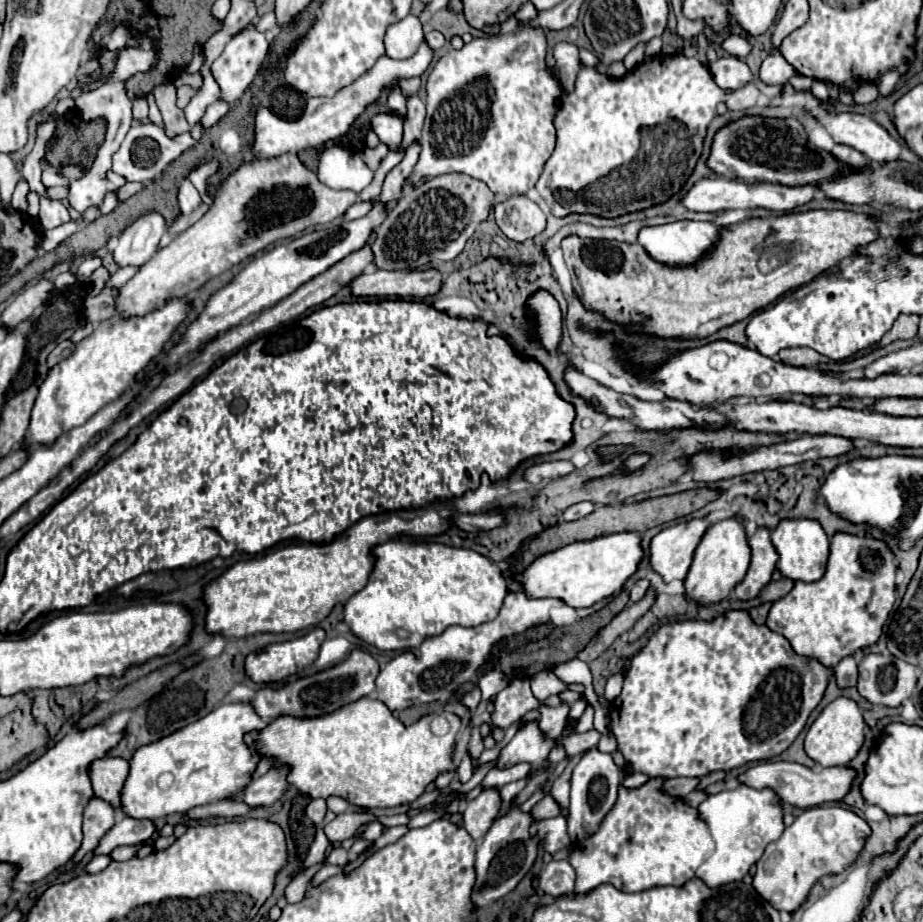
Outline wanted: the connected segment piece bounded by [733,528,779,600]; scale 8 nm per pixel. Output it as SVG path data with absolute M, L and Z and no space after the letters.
M757 528L757 532L749 538L751 546L751 564L745 578L735 586L733 594L739 600L751 600L759 594L759 590L771 580L779 554L769 538L767 528Z

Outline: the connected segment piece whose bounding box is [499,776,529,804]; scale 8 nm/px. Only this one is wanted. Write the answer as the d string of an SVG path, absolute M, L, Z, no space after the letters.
M525 776L525 778L521 778L521 780L517 780L517 782L511 782L511 784L505 784L501 790L499 790L499 796L501 796L501 802L511 802L511 798L517 794L517 792L521 792L523 788L525 788L525 784L527 784L527 780L529 780L529 776Z

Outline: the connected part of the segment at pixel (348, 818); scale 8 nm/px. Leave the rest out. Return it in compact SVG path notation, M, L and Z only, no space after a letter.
M357 812L339 814L333 822L329 822L325 826L325 834L331 842L343 842L343 840L351 838L361 824L371 822L371 820L375 820L375 816L371 816L371 814L357 814Z

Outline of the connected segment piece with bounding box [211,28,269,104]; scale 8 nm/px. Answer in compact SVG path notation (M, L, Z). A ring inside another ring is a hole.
M247 28L243 30L241 34L233 36L223 54L211 64L211 72L213 72L213 78L219 82L221 86L221 98L227 100L227 102L237 102L241 98L241 94L249 88L249 84L257 78L261 66L263 66L263 60L269 52L269 42L265 40L265 34L259 32L257 28Z

